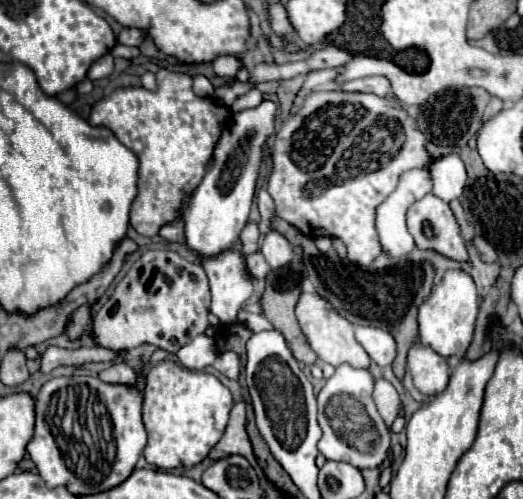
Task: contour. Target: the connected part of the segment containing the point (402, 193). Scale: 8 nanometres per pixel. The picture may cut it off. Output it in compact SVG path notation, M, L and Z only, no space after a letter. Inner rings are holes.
M410 170L406 174L400 176L400 184L398 188L382 202L382 206L378 206L378 214L376 214L376 226L378 226L378 236L382 242L382 248L386 254L390 254L392 258L402 258L408 252L414 250L414 238L410 236L410 232L406 230L406 210L420 198L424 198L428 192L432 192L432 176L428 170Z

